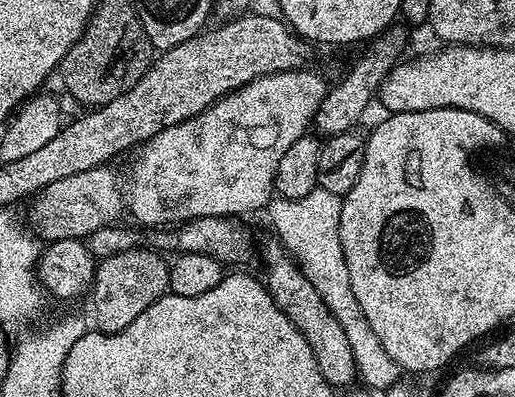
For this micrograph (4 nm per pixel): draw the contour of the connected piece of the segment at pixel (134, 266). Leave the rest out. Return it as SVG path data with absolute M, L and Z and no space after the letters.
M136 247L127 251L119 251L118 254L97 261L91 298L93 297L93 321L97 324L94 326L100 332L118 333L123 331L123 327L129 326L138 315L143 315L143 311L147 311L147 307L151 307L151 303L155 303L160 297L165 296L169 287L169 267L166 258L163 259L160 255L162 256L160 252L154 251L152 248Z

